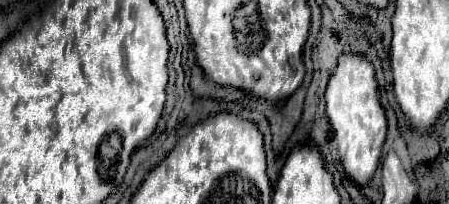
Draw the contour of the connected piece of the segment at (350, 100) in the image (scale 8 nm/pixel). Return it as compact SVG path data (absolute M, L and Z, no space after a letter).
M342 54L332 70L326 86L326 114L334 128L334 138L338 142L338 152L346 174L358 182L366 184L376 172L382 144L386 138L386 116L378 100L378 84L374 78L374 66L358 54Z

